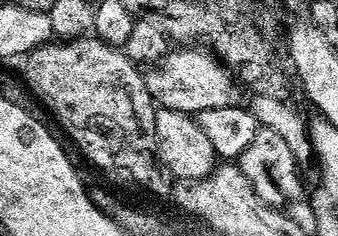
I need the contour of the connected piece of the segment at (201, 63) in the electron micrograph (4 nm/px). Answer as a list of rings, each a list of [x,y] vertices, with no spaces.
[[[177,49],[164,58],[160,67],[150,70],[144,78],[148,93],[164,109],[177,110],[189,116],[200,115],[209,110],[242,109],[248,106],[251,95],[239,81],[210,52],[201,49]]]

